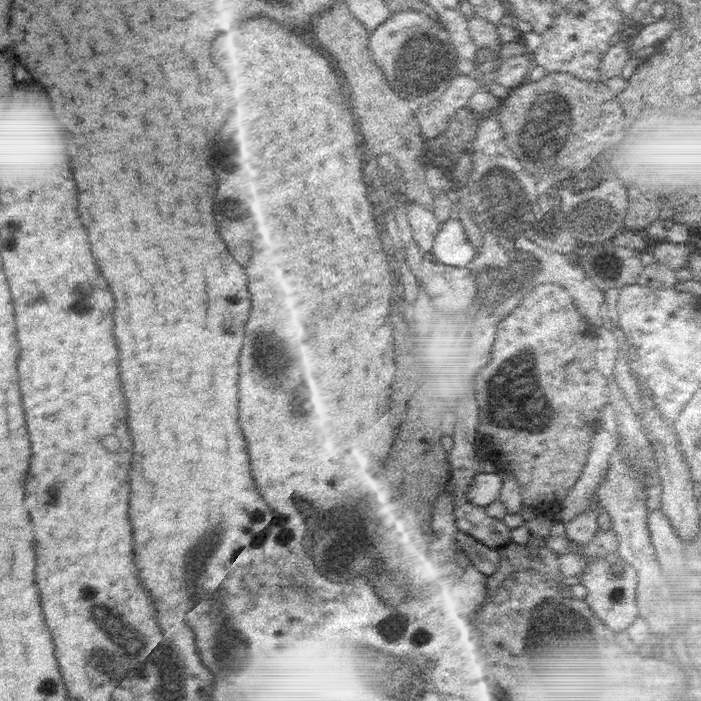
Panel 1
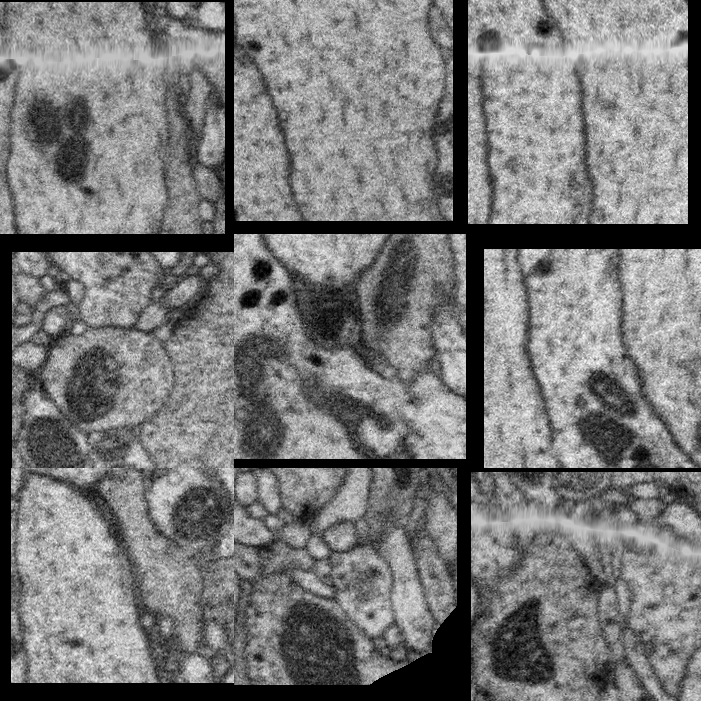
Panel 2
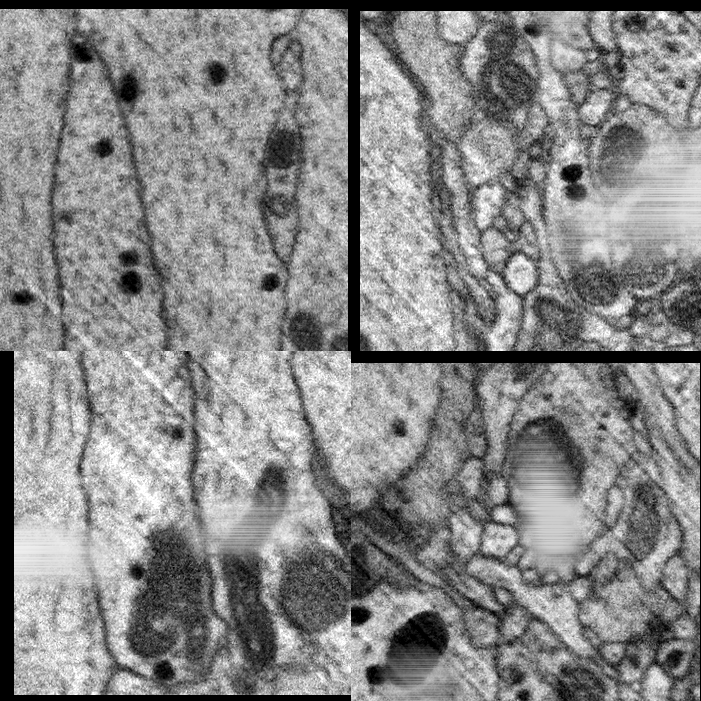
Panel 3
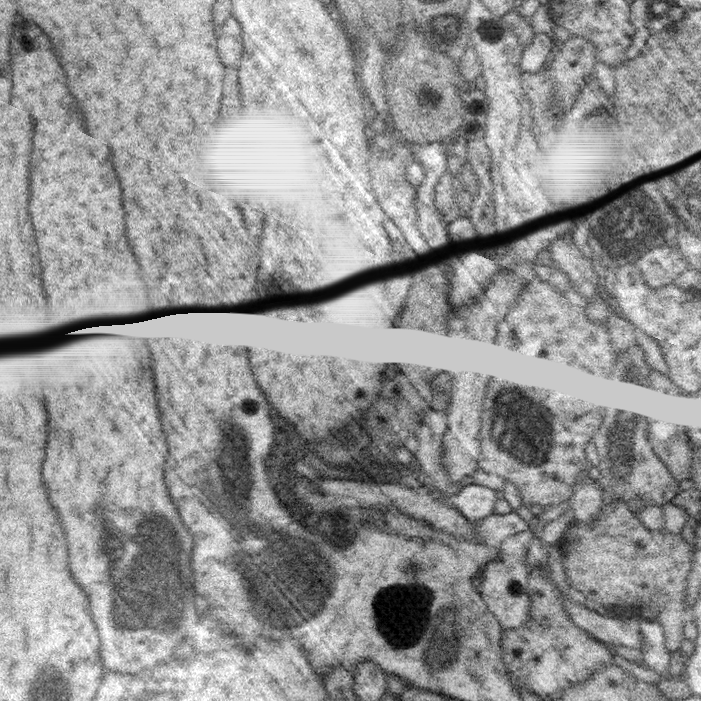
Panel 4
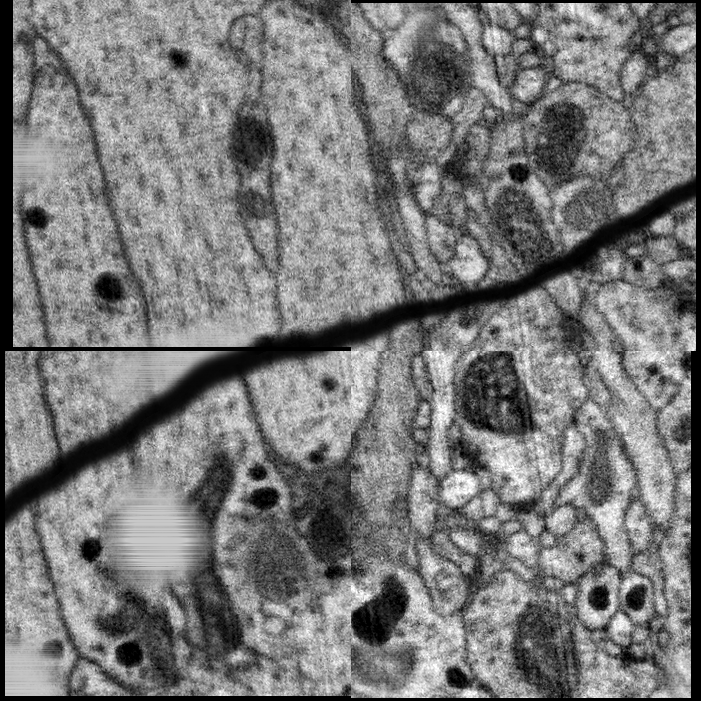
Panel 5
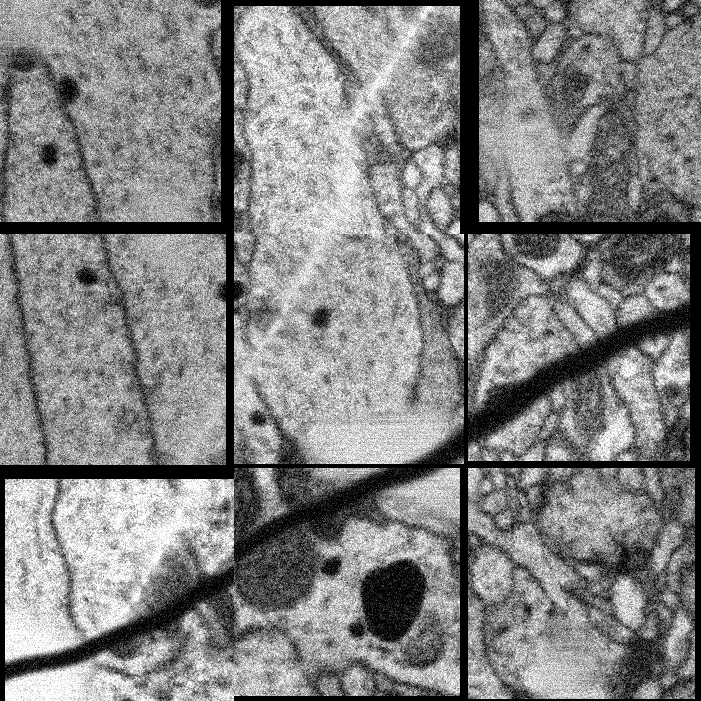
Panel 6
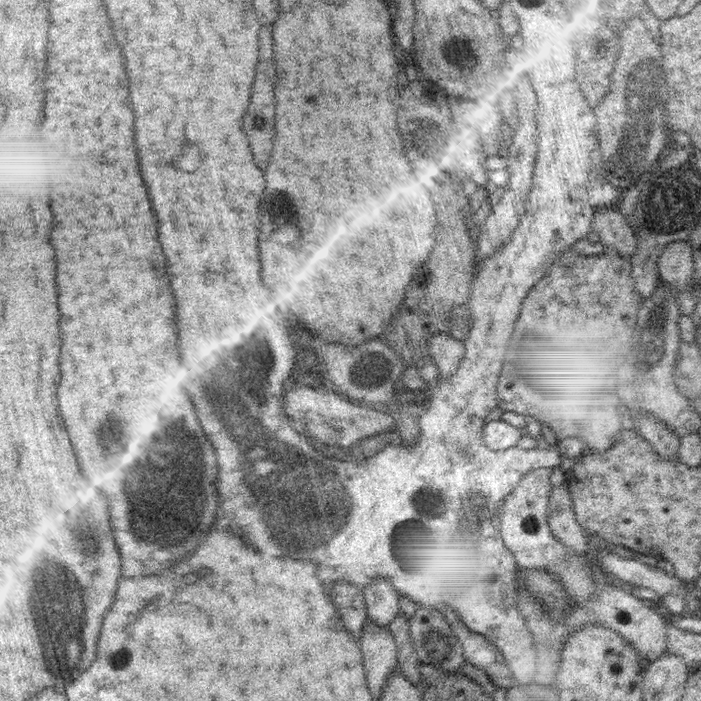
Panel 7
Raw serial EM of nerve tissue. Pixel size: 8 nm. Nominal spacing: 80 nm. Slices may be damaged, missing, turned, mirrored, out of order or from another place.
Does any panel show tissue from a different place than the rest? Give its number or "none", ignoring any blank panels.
none

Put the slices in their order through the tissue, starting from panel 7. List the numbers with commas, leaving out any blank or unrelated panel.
7, 4, 6, 3, 5, 1, 2

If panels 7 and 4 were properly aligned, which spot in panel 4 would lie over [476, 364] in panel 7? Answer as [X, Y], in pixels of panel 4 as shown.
[453, 427]

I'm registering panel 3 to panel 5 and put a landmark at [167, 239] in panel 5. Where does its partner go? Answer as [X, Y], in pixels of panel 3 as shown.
[189, 238]

